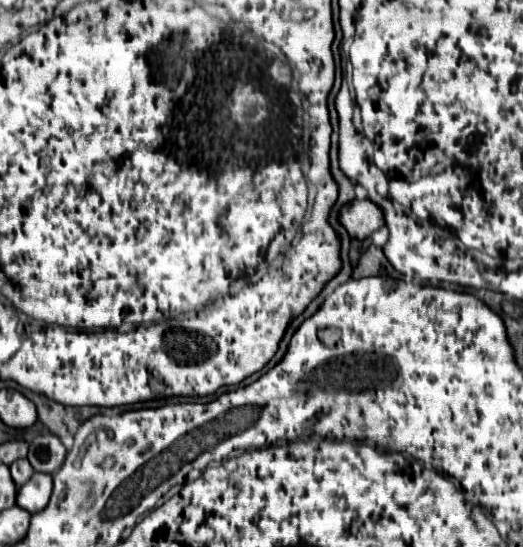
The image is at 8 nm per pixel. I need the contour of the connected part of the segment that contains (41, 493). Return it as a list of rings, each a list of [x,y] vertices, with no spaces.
[[[34,473],[32,479],[18,489],[16,503],[26,511],[36,513],[48,505],[50,493],[52,493],[52,477],[46,473]]]

